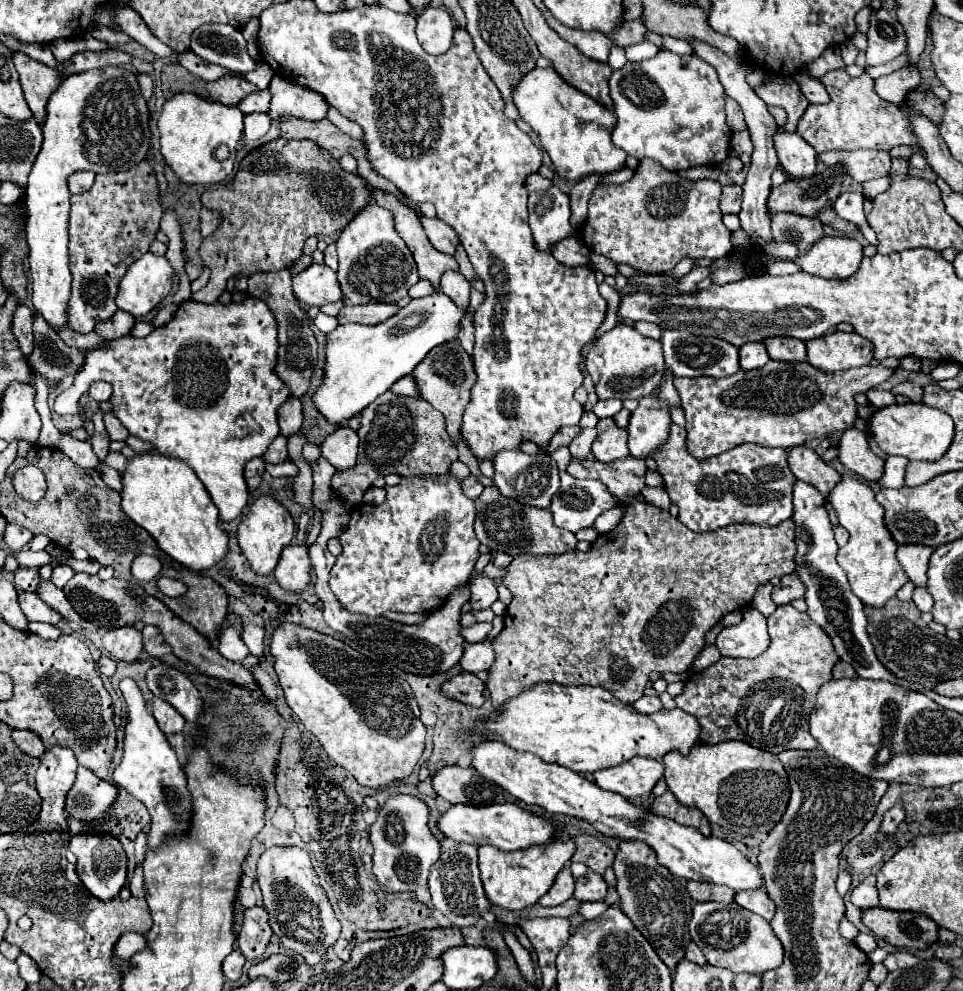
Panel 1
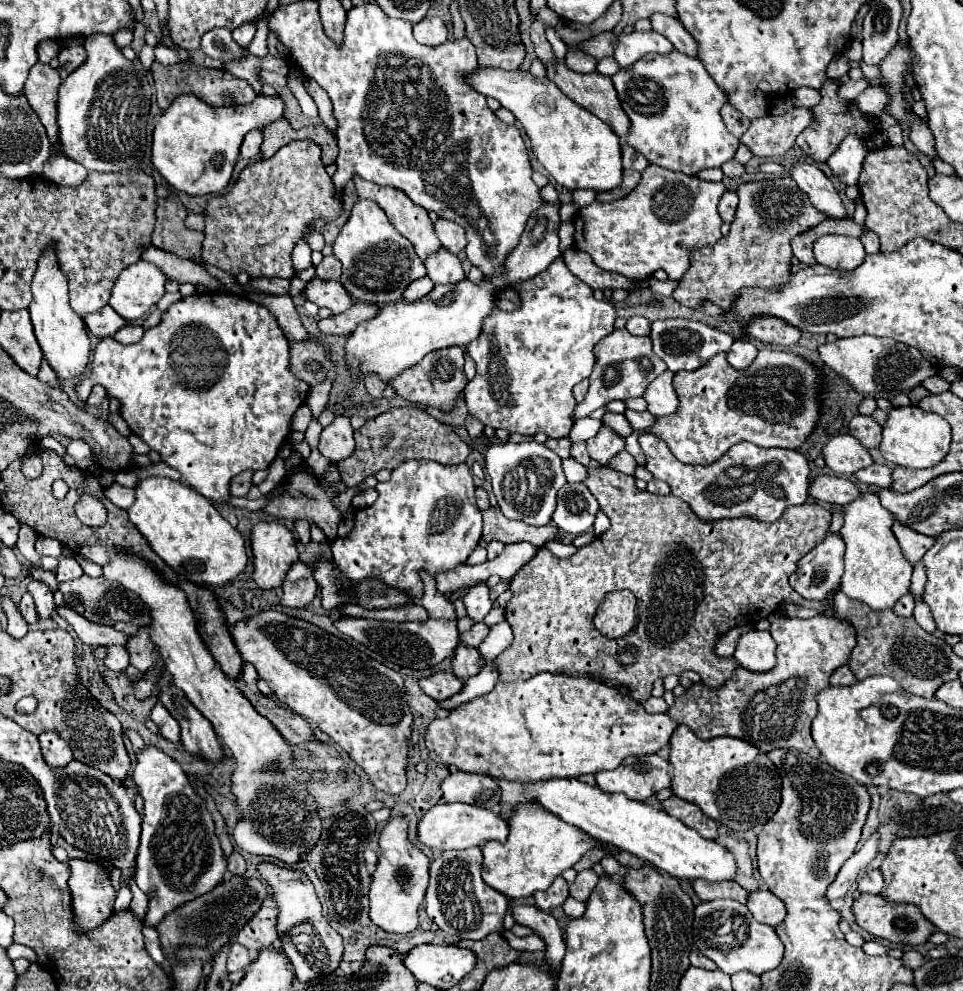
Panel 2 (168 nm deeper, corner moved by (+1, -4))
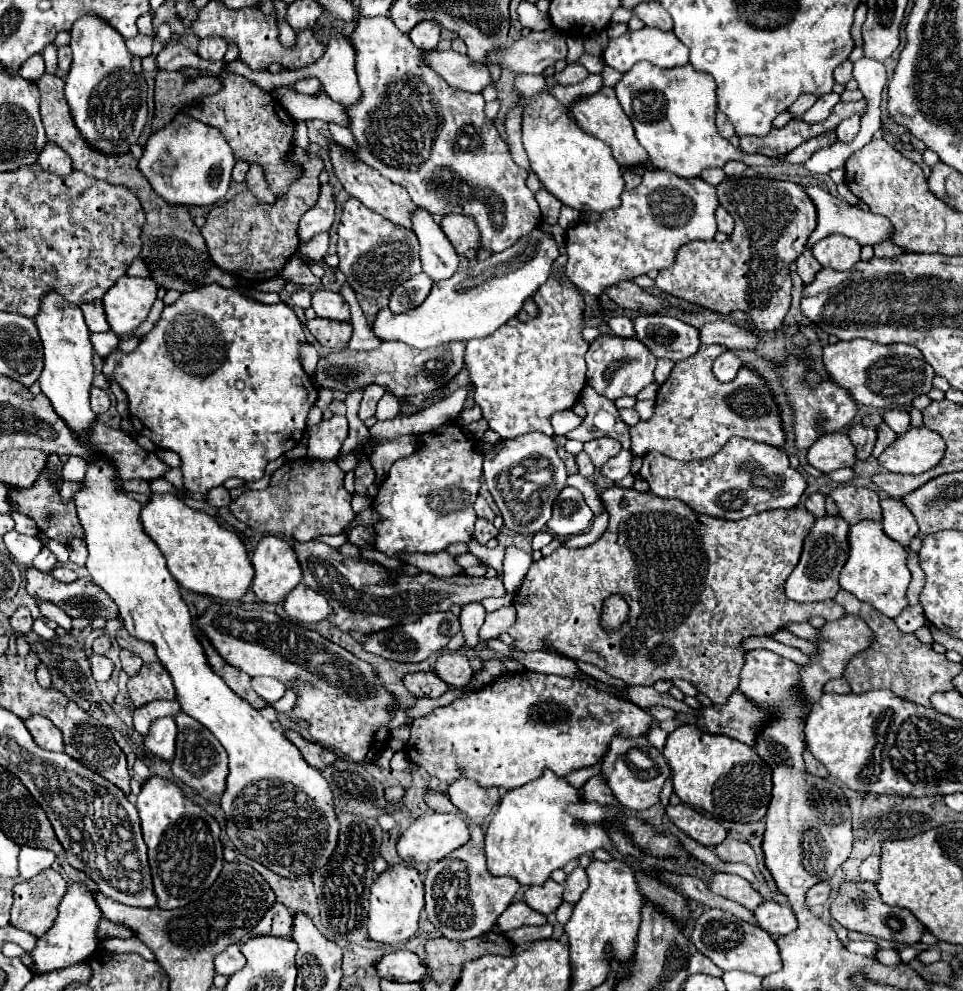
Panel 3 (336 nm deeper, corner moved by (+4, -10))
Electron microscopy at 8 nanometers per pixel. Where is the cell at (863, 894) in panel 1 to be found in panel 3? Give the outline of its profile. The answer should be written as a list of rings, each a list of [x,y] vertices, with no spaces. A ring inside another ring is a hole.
[[[871,854],[869,858],[863,860],[863,864],[859,866],[859,878],[869,880],[869,882],[879,880],[879,856],[877,854]]]

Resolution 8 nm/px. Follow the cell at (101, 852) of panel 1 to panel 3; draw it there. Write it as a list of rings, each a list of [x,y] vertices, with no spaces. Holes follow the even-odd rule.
[[[71,884],[59,904],[59,916],[55,924],[51,926],[49,932],[45,932],[45,936],[37,938],[35,948],[29,952],[33,958],[33,972],[45,974],[87,960],[97,946],[95,934],[99,920],[101,920],[101,912],[97,908],[97,902],[89,894],[89,888],[85,884]]]

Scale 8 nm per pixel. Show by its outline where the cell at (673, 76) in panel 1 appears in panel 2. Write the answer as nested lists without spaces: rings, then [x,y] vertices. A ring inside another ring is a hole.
[[[672,50],[672,54],[646,54],[636,64],[614,74],[612,82],[622,108],[630,118],[626,144],[644,154],[650,164],[694,176],[704,168],[718,168],[734,158],[738,140],[726,130],[720,116],[720,108],[728,102],[728,96],[720,88],[716,88],[716,82],[712,80],[708,70],[704,70],[704,64],[698,58],[690,58],[676,50]],[[676,126],[684,126],[684,134],[674,134]]]

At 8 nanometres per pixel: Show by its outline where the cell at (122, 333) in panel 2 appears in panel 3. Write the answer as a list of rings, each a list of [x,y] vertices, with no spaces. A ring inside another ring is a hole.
[[[103,332],[103,334],[91,334],[91,344],[95,348],[95,352],[105,358],[107,354],[117,350],[119,344],[119,336],[115,332]]]

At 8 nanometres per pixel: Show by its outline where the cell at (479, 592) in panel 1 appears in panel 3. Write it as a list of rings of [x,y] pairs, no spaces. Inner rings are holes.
[[[479,602],[467,604],[463,606],[459,620],[461,620],[461,632],[465,636],[465,646],[469,648],[477,646],[481,642],[479,628],[483,626],[483,620],[485,620],[485,608]]]

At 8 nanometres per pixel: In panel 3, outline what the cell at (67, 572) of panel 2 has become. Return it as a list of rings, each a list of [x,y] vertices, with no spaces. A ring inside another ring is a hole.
[[[57,566],[53,572],[51,572],[59,582],[75,582],[77,580],[77,572],[69,566]]]

